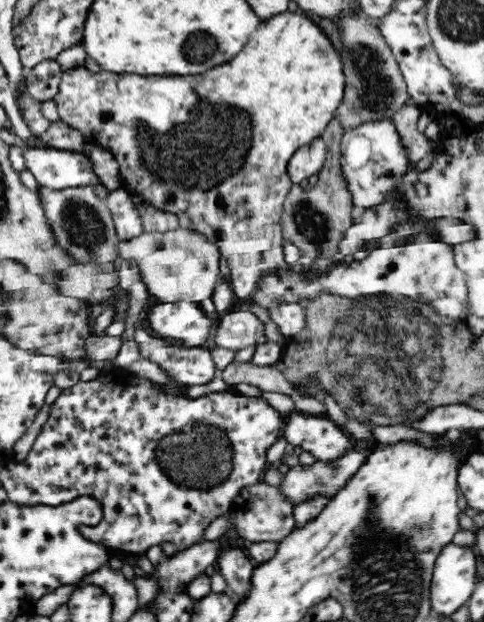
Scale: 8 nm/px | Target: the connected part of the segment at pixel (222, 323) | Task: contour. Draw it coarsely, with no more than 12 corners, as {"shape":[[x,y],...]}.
{"shape":[[232,309],[217,320],[211,345],[236,353],[256,346],[264,327]]}

